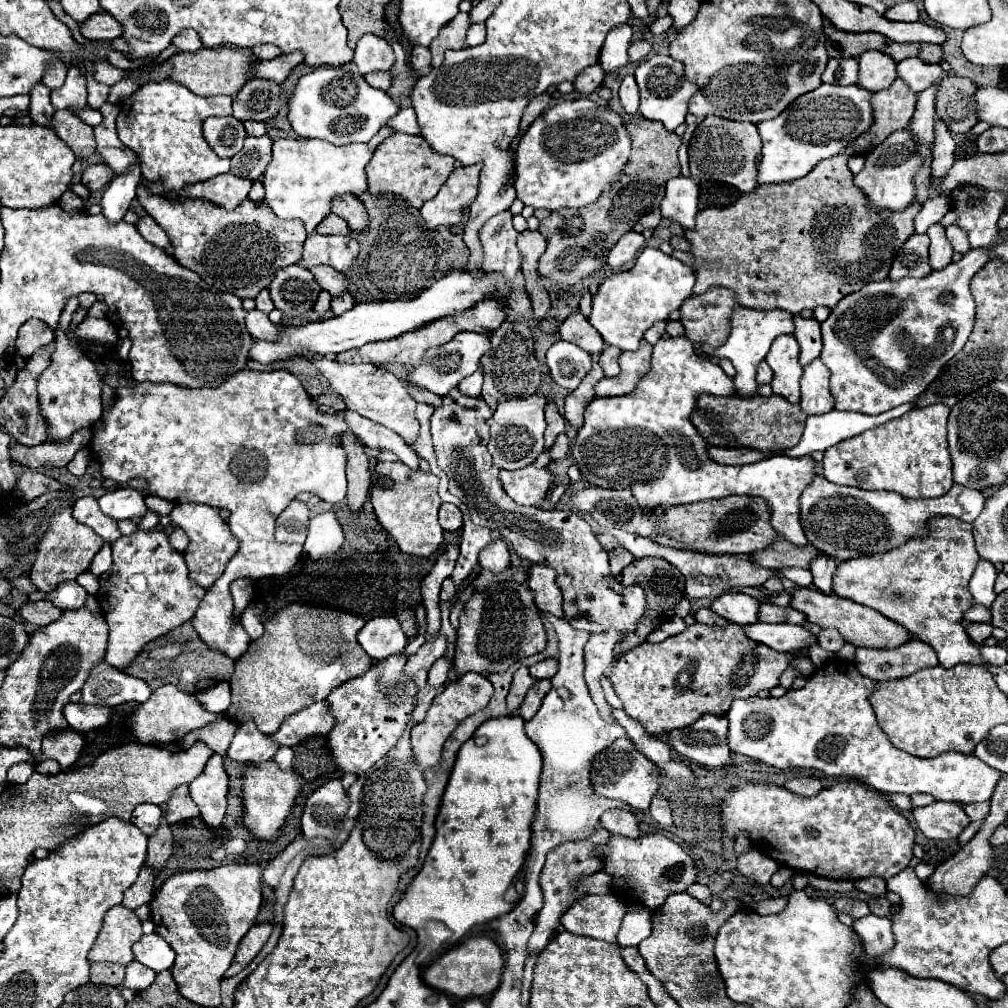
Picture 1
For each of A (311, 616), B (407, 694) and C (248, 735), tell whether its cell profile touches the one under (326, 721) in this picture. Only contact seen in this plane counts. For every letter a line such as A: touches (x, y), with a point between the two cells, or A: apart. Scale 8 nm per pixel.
A: touches (293, 713)
B: touches (332, 714)
C: touches (274, 740)

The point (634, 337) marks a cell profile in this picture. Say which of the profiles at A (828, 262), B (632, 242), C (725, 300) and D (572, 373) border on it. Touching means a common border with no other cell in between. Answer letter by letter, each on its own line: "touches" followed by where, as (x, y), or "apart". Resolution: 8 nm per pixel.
A: touches (695, 281)
B: touches (637, 254)
C: touches (683, 301)
D: apart

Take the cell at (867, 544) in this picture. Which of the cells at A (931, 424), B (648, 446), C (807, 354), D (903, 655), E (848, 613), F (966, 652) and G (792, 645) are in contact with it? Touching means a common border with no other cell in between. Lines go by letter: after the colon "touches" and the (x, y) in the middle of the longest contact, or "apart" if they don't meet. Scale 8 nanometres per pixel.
A: touches (885, 490)
B: touches (799, 510)
C: apart
D: apart
E: apart
F: touches (908, 539)
G: apart

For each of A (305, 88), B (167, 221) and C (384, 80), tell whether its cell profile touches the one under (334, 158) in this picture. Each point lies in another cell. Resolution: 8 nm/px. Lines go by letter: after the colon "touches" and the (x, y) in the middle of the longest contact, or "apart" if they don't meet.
A: touches (341, 145)
B: touches (286, 218)
C: apart

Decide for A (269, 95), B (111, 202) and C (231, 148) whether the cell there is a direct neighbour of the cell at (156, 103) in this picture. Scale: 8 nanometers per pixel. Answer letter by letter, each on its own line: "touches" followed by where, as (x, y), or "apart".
A: touches (231, 106)
B: touches (140, 172)
C: touches (205, 138)

